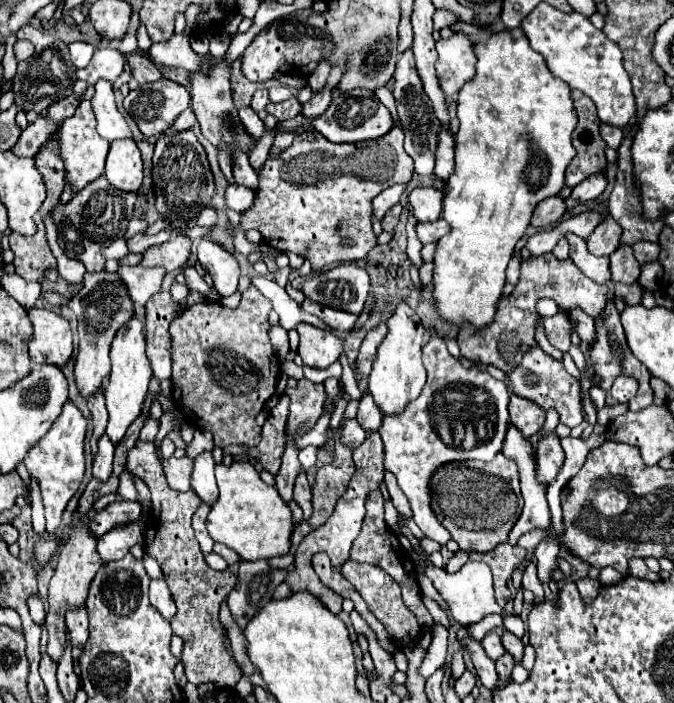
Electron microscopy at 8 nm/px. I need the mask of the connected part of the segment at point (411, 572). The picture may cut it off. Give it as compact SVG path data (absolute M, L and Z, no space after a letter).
M373 491L369 497L367 497L367 515L363 519L363 527L361 527L361 533L359 537L355 539L353 547L351 547L351 559L357 561L357 563L371 563L371 565L379 565L383 571L387 571L397 583L399 587L403 589L403 601L405 605L417 615L419 623L423 625L423 629L431 627L435 621L431 619L427 607L423 605L421 601L421 591L419 591L419 583L417 583L417 571L413 567L413 561L409 559L409 553L403 549L403 545L399 543L397 535L387 527L385 523L385 517L383 517L383 495L381 491Z

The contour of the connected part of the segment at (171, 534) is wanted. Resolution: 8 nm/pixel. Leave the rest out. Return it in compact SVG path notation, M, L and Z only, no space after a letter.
M145 441L135 443L135 447L127 455L127 471L133 477L139 477L151 491L153 505L145 531L145 551L157 559L165 583L171 591L171 597L177 605L177 613L171 619L171 627L173 633L183 639L181 663L185 667L187 681L193 685L213 681L219 683L219 687L235 687L235 683L241 679L241 671L235 665L229 649L225 647L227 629L219 621L219 609L223 599L235 587L237 577L229 569L225 571L211 569L203 559L203 553L191 527L193 511L201 503L201 499L193 491L179 493L167 485L153 443Z

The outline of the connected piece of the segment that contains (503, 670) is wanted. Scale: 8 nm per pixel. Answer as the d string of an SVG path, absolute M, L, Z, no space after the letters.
M505 653L497 663L497 673L499 673L499 679L503 679L503 681L509 681L511 679L511 671L513 671L513 665L515 665L515 661L513 661L513 657L509 655L509 653Z

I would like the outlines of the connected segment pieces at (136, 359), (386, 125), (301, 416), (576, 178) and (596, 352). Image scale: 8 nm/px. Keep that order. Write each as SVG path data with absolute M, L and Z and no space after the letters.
M133 315L129 319L127 325L123 325L111 345L111 377L109 377L109 385L105 387L105 399L107 399L107 411L109 411L109 423L107 423L107 435L111 437L113 443L119 443L127 431L127 427L141 415L145 397L147 397L147 389L149 389L149 381L153 377L151 371L151 363L145 355L145 331L143 331L143 323L137 319L137 315Z
M355 89L351 93L341 93L337 99L333 99L331 105L327 107L327 111L313 121L303 119L303 115L297 115L291 121L279 121L273 129L273 135L277 135L277 133L297 133L307 125L313 125L315 131L319 131L321 135L325 135L333 143L357 143L357 141L383 137L391 129L393 121L391 121L389 109L375 97L373 91Z
M301 379L295 389L285 389L285 395L291 399L289 405L289 419L287 419L287 435L289 437L303 437L311 431L321 417L323 403L325 403L325 387L323 383L315 385L307 379Z
M571 91L573 105L579 115L579 123L573 131L573 145L577 155L573 157L571 165L565 171L565 185L575 187L587 175L595 175L599 171L607 173L607 159L605 159L605 143L599 137L599 117L595 115L595 103L587 99L581 91Z
M609 299L607 301L607 307L603 311L603 315L599 315L599 319L595 319L595 341L591 343L589 347L589 357L591 357L591 367L595 371L595 375L601 379L593 385L601 387L603 391L609 391L613 381L619 377L619 375L631 375L633 379L637 379L639 383L639 391L637 395L629 401L629 411L643 411L645 407L649 407L653 403L653 389L649 385L649 371L647 367L643 367L643 363L639 359L635 359L635 355L631 355L631 349L627 347L627 341L625 341L625 333L623 333L623 327L621 327L621 321L619 321L619 313L615 309L615 299Z

